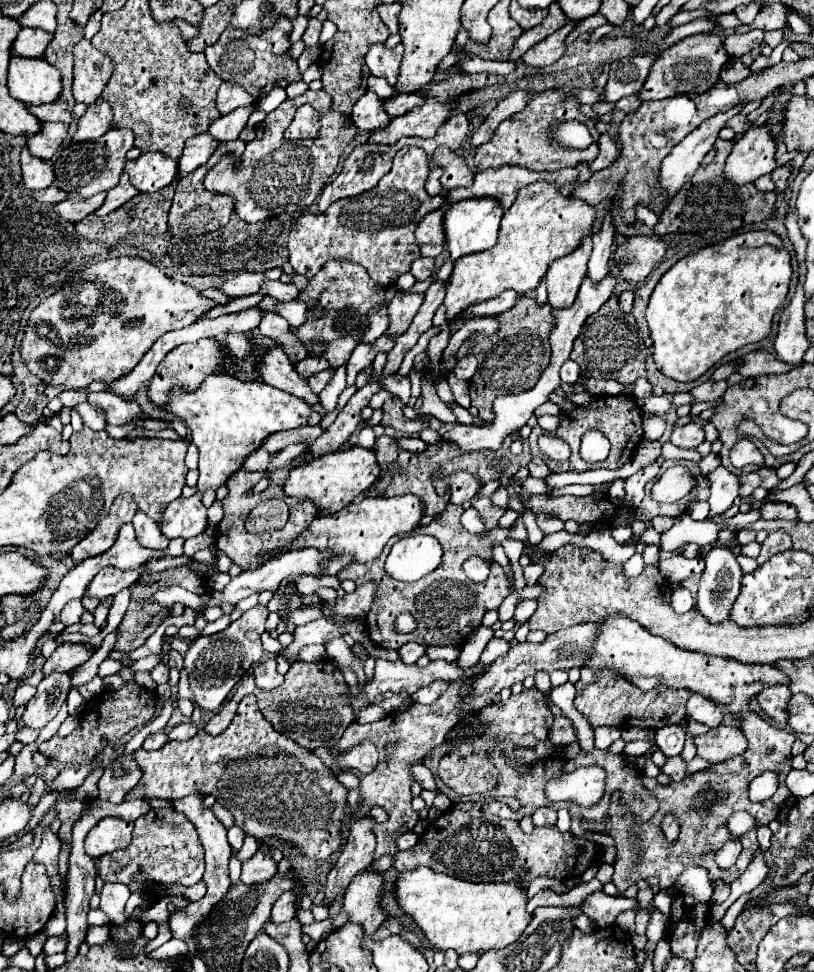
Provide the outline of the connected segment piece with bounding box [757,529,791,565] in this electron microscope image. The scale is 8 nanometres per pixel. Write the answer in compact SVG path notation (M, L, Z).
M777 529L777 531L771 531L769 537L763 541L761 545L761 553L757 557L757 563L763 565L771 555L775 553L781 553L785 549L791 549L791 537L783 531L783 529Z

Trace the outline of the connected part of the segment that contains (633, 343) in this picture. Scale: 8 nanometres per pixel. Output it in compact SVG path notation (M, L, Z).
M611 295L609 301L595 315L591 315L591 319L587 319L581 335L573 343L571 359L579 363L583 375L595 379L605 377L619 381L623 385L633 385L639 377L647 377L645 371L647 347L643 343L643 337L639 335L633 315L621 311L615 295Z

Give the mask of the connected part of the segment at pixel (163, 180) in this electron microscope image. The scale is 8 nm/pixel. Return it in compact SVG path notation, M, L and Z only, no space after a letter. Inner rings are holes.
M159 151L141 153L137 159L127 161L123 169L137 191L159 191L177 181L177 161Z

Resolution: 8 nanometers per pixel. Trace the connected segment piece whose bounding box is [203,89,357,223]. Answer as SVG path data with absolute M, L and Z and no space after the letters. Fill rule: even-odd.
M309 89L303 95L295 99L285 99L275 111L271 111L263 123L259 123L259 135L245 143L245 153L241 155L241 161L235 163L233 155L223 155L215 167L209 169L205 175L205 187L207 191L215 193L227 193L235 201L235 213L249 223L257 223L261 219L281 215L281 213L301 213L307 209L315 197L321 193L321 189L329 183L331 175L337 171L341 155L347 147L347 143L355 137L357 127L353 125L351 117L333 111L331 97L321 89L313 91ZM309 103L321 117L321 129L315 139L307 141L289 141L283 137L283 131L291 123L295 109L299 105ZM287 191L287 207L281 207L281 197Z

